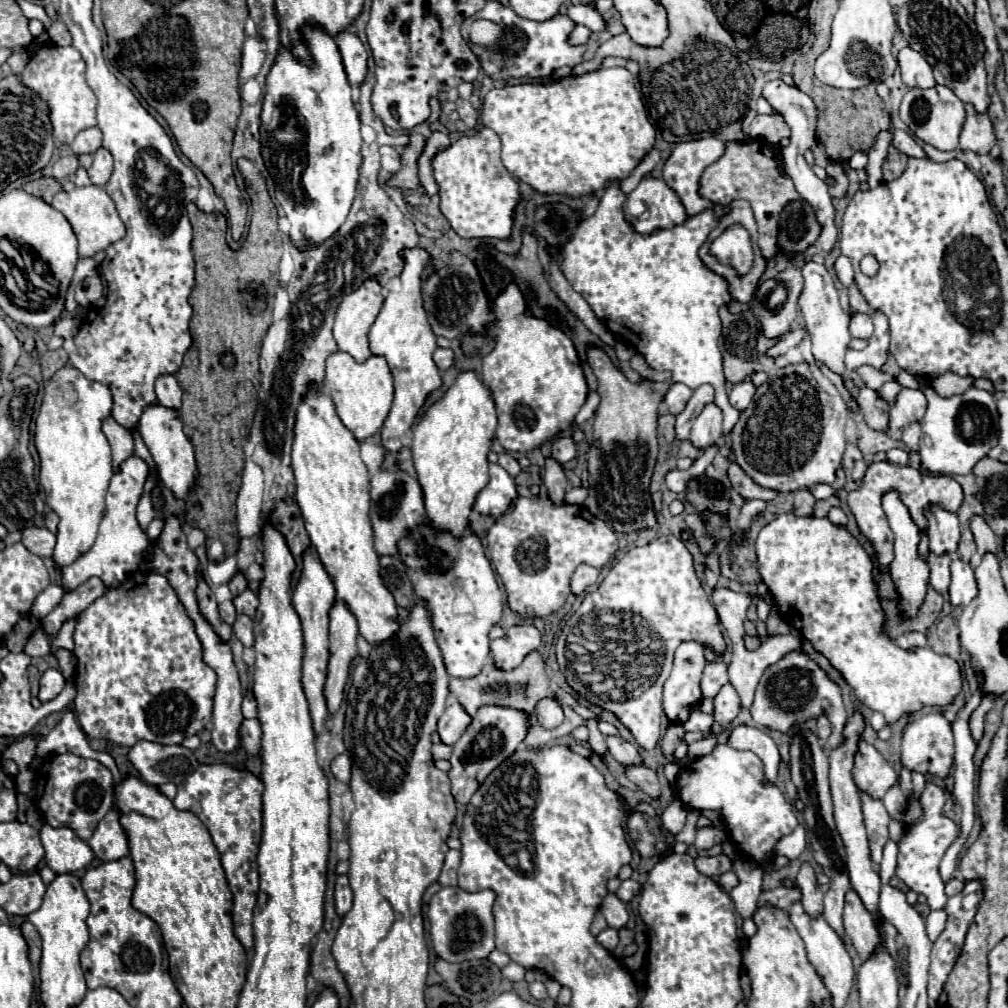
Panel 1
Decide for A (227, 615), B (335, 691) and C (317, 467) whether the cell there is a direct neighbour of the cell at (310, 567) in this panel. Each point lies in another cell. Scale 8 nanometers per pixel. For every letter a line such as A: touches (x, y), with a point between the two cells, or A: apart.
A: apart
B: touches (328, 658)
C: touches (325, 569)

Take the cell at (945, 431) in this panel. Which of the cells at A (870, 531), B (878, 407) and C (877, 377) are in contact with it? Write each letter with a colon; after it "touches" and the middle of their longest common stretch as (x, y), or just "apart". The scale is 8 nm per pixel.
A: touches (939, 473)
B: apart
C: apart

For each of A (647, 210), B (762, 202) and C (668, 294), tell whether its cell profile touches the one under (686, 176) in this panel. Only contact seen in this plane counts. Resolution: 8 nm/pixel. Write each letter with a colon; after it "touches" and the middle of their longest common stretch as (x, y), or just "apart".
A: touches (676, 194)
B: touches (701, 174)
C: touches (701, 212)

